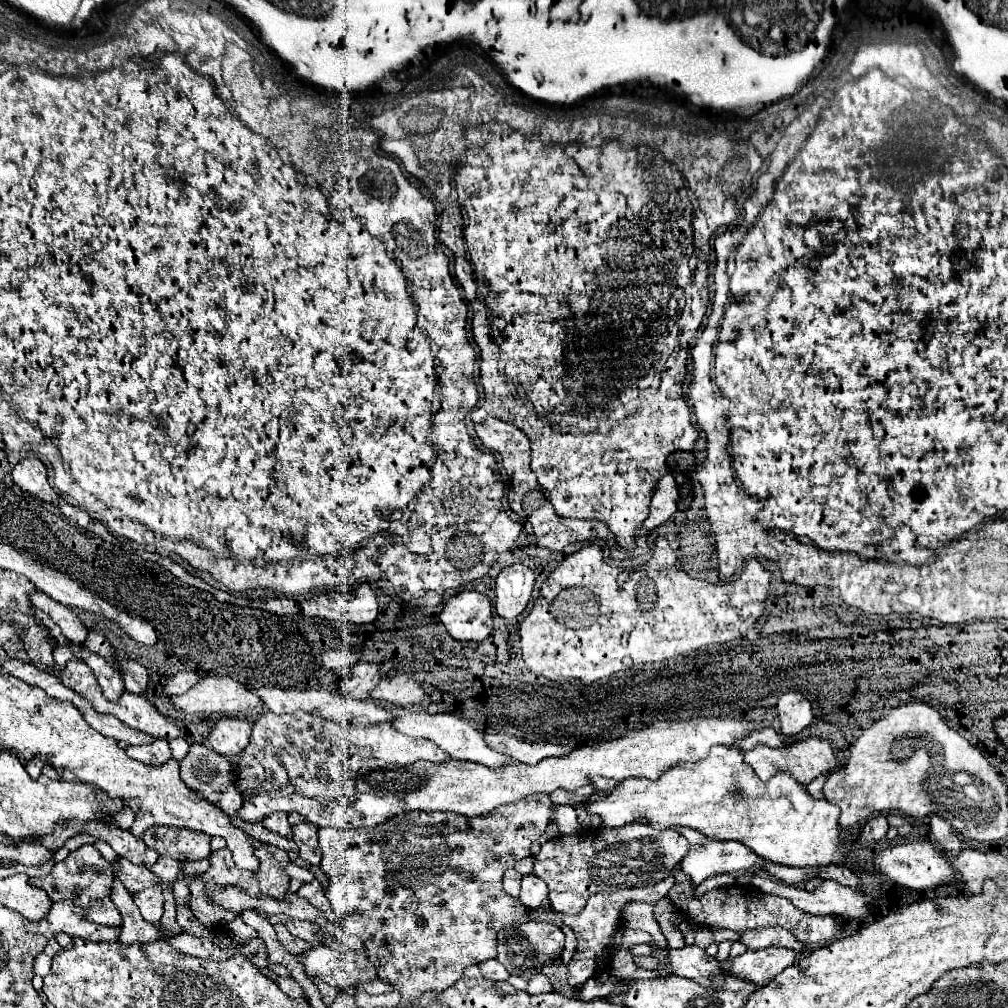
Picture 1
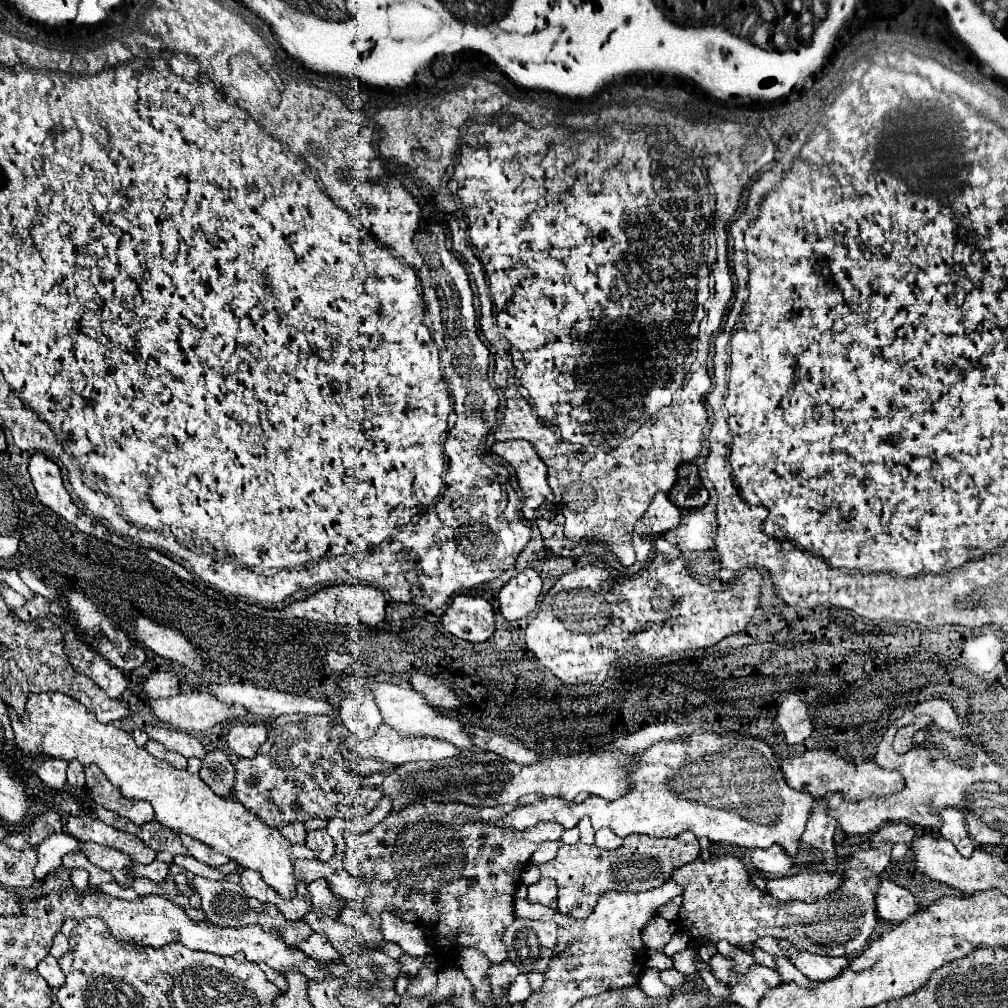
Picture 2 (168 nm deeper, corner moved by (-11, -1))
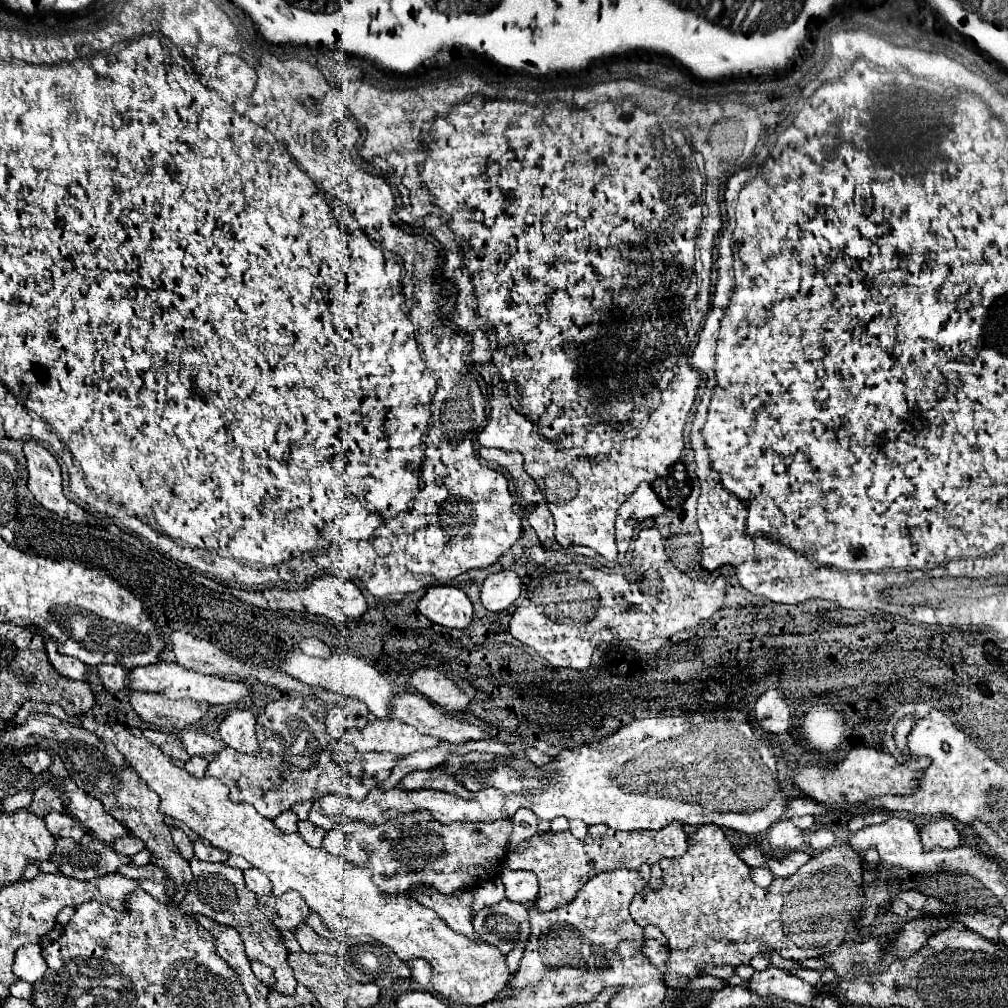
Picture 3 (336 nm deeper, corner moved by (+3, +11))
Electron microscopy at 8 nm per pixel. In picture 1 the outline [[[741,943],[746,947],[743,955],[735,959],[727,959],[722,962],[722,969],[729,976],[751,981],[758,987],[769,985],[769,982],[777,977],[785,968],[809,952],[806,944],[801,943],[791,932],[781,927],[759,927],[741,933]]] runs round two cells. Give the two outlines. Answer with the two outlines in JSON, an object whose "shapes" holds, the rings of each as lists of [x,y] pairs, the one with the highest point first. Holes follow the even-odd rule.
{"shapes":[[[[759,927],[741,933],[741,943],[748,950],[761,950],[770,947],[789,948],[800,957],[809,952],[806,944],[801,943],[791,932],[781,927]]],[[[770,947],[761,950],[748,950],[735,959],[722,962],[722,969],[729,976],[751,981],[758,987],[769,985],[785,968],[800,958],[789,948]]]]}

